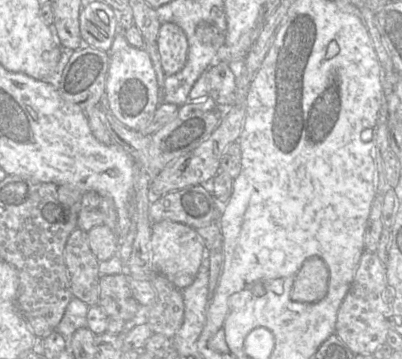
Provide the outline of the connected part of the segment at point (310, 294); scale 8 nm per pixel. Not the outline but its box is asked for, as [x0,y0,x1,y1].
[291,257,329,303]

